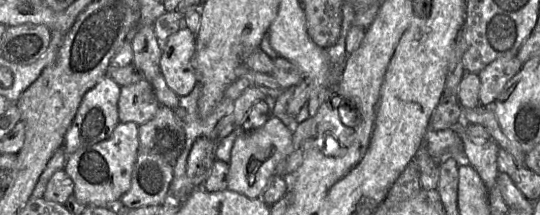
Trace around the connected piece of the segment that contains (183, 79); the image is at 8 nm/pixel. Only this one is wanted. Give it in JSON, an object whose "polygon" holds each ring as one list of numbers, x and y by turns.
{"polygon":[[182,26,160,44,160,49,159,70,168,87,179,97,188,95,197,84,190,59,195,50,195,35]]}

